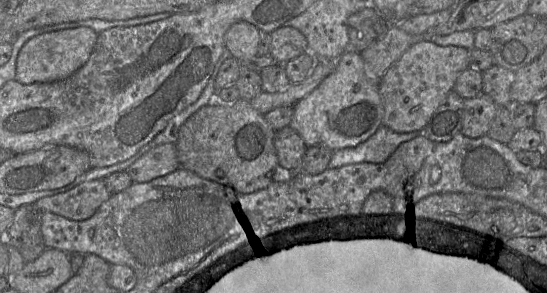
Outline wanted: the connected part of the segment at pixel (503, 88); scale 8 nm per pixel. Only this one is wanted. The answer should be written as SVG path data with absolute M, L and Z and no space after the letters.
M493 64L482 72L482 93L491 97L499 108L510 106L514 76L515 72Z

